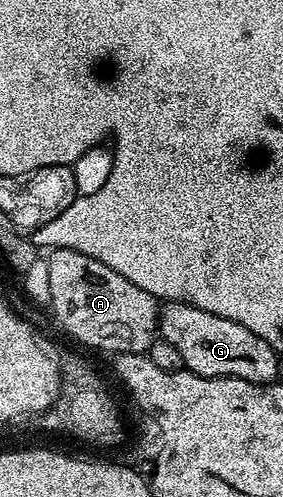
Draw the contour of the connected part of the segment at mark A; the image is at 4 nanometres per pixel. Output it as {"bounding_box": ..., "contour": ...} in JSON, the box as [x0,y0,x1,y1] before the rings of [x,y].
{"bounding_box":[48,249,159,354],"contour":[[[53,249],[48,256],[48,279],[52,286],[49,307],[70,336],[75,336],[90,348],[117,354],[141,352],[146,354],[159,335],[159,301],[148,290],[140,290],[116,270],[108,270],[104,262],[88,258],[76,250]]]}

